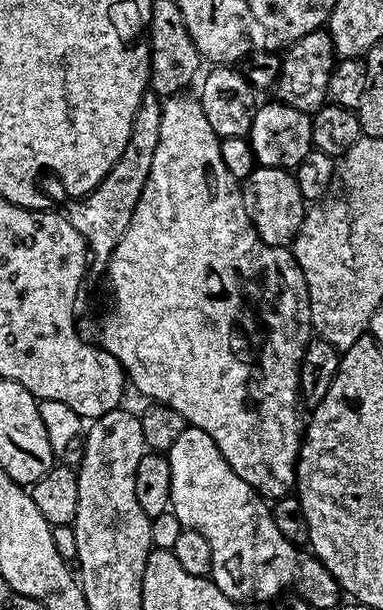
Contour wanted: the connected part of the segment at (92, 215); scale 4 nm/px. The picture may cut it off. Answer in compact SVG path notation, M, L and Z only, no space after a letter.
M146 92L134 112L134 120L130 124L130 140L122 156L118 156L114 168L110 168L108 175L89 194L67 203L69 206L66 216L84 237L93 259L111 258L114 248L118 248L118 240L122 240L122 236L130 228L130 216L134 216L138 196L142 196L146 188L146 176L150 176L150 164L154 164L154 152L158 149L161 132L161 95Z

